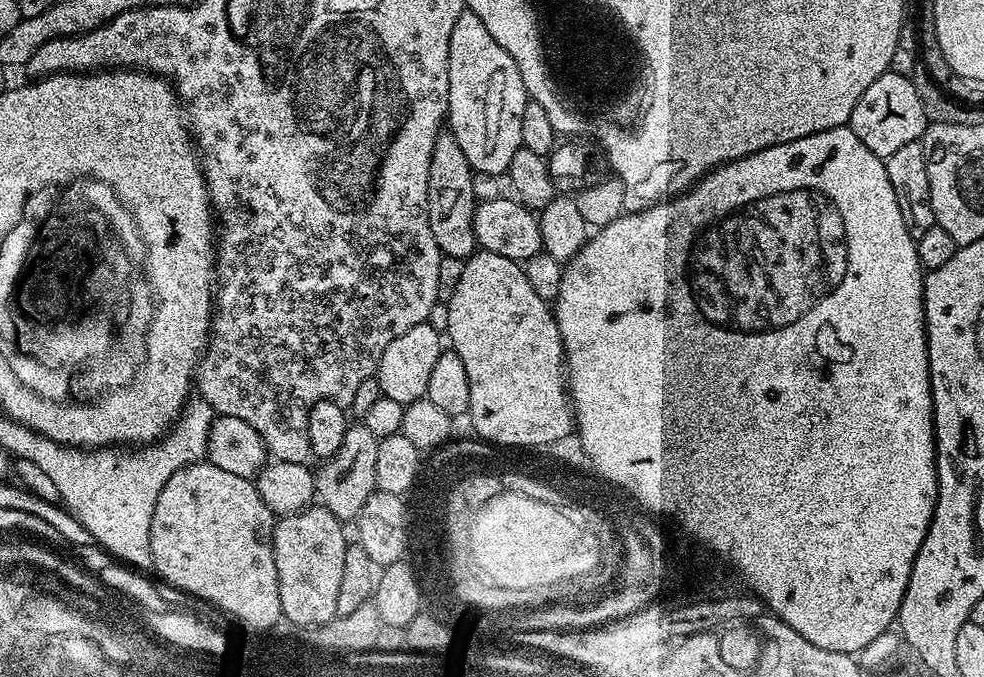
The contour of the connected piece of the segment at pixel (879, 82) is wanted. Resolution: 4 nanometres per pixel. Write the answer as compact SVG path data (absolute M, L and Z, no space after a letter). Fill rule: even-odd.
M889 70L866 89L862 98L858 98L858 106L854 106L854 114L850 114L847 127L858 134L858 139L875 156L886 158L896 153L901 146L920 140L929 125L930 117L924 113L924 100L912 82L909 77Z

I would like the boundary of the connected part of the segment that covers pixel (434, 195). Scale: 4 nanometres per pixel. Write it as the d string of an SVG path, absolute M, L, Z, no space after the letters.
M451 130L441 131L434 142L434 154L430 156L430 186L428 187L428 217L430 231L434 233L434 242L438 242L441 253L459 260L467 260L477 251L474 234L474 214L478 203L476 196L477 177L472 171L466 154L462 154L462 146L458 146L458 138L454 138Z

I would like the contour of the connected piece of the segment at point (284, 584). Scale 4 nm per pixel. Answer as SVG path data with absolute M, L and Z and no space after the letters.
M309 506L275 521L272 549L278 566L278 592L285 621L313 630L337 616L342 566L350 543L349 537L344 537L344 528L342 521L322 506Z

